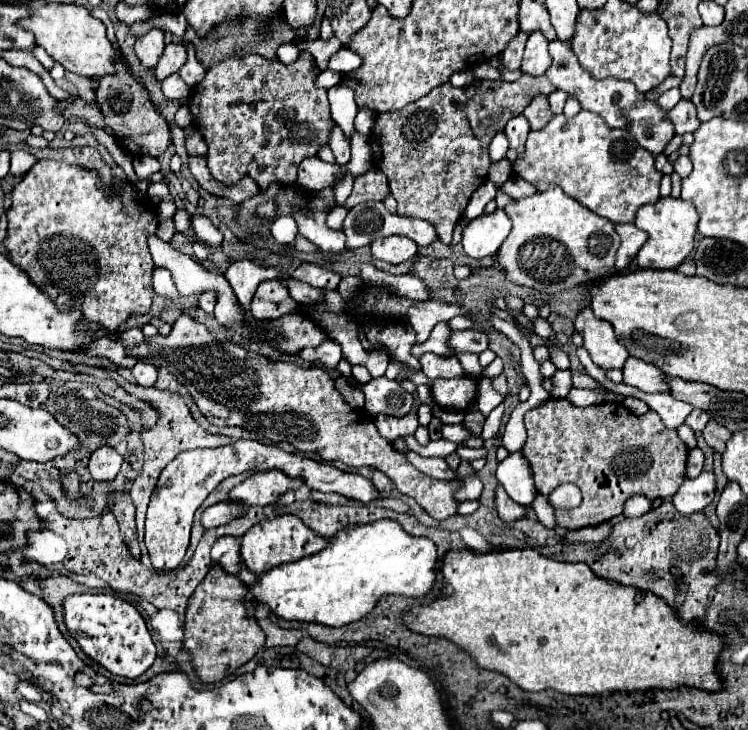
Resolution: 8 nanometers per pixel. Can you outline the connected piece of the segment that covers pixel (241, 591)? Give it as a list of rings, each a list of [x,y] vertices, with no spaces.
[[[212,566],[188,600],[182,646],[190,652],[200,682],[220,682],[224,676],[244,666],[264,646],[266,636],[254,618],[256,606],[246,594],[248,588],[238,576],[226,574],[220,566]]]

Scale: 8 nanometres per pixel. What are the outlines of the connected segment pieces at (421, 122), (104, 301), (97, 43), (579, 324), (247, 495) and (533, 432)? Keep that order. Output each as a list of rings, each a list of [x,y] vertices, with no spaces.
[[[446,82],[444,86],[438,86],[436,90],[432,90],[432,94],[426,94],[424,98],[420,98],[420,102],[412,102],[404,106],[404,110],[378,114],[374,130],[372,130],[372,138],[370,138],[374,164],[386,172],[390,194],[398,202],[396,212],[400,216],[422,218],[430,222],[436,228],[440,242],[444,244],[450,244],[454,226],[460,222],[460,216],[472,192],[482,182],[486,182],[486,172],[490,166],[488,146],[480,146],[480,140],[472,134],[472,128],[468,126],[468,118],[464,114],[464,106],[476,92],[476,86],[478,82],[470,82],[468,86],[454,88],[450,82]]]
[[[38,160],[12,190],[12,208],[6,212],[8,238],[4,246],[10,250],[10,260],[24,270],[62,312],[80,308],[86,322],[96,322],[112,332],[132,314],[150,310],[154,262],[148,250],[148,234],[156,232],[158,218],[152,210],[156,206],[132,198],[132,186],[128,182],[120,190],[110,190],[112,196],[104,196],[98,172],[56,160]]]
[[[32,4],[32,16],[20,20],[20,26],[34,34],[36,44],[42,46],[56,62],[60,62],[66,70],[90,78],[102,78],[108,74],[116,74],[114,60],[118,58],[118,50],[106,36],[106,26],[90,16],[84,6],[76,4]]]
[[[584,306],[574,320],[574,328],[580,332],[580,336],[584,340],[582,346],[588,350],[594,364],[598,364],[604,370],[624,366],[624,362],[630,354],[618,342],[610,322],[596,318],[594,312],[588,306]]]
[[[280,470],[254,472],[250,478],[230,490],[228,502],[240,502],[244,506],[268,506],[284,492],[298,490],[302,484],[304,482],[300,478],[288,478]]]
[[[548,398],[544,404],[524,414],[524,424],[528,430],[528,440],[522,448],[522,454],[530,464],[536,492],[548,496],[556,486],[564,482],[572,482],[582,490],[582,504],[578,508],[554,512],[556,524],[566,530],[578,530],[584,526],[608,522],[610,518],[624,512],[624,504],[632,496],[646,496],[648,500],[670,500],[686,478],[688,448],[678,438],[676,430],[668,430],[662,418],[652,410],[648,410],[644,416],[634,416],[620,402],[580,408],[566,398]]]

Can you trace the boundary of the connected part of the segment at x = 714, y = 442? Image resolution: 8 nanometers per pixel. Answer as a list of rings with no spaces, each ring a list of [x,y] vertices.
[[[710,420],[708,422],[708,426],[704,428],[704,440],[706,440],[706,444],[712,448],[712,450],[716,450],[716,452],[724,452],[724,448],[726,448],[726,442],[728,442],[728,438],[732,436],[732,432],[728,432],[728,428],[724,428],[724,426],[720,426],[718,422],[714,422],[714,420]]]

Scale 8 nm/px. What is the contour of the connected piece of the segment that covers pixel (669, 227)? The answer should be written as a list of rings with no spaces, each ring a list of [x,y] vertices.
[[[660,198],[656,204],[642,206],[636,214],[636,226],[646,230],[650,236],[640,248],[636,262],[640,268],[676,268],[684,262],[684,258],[694,248],[694,234],[696,234],[698,214],[692,202],[684,202],[680,198]]]

